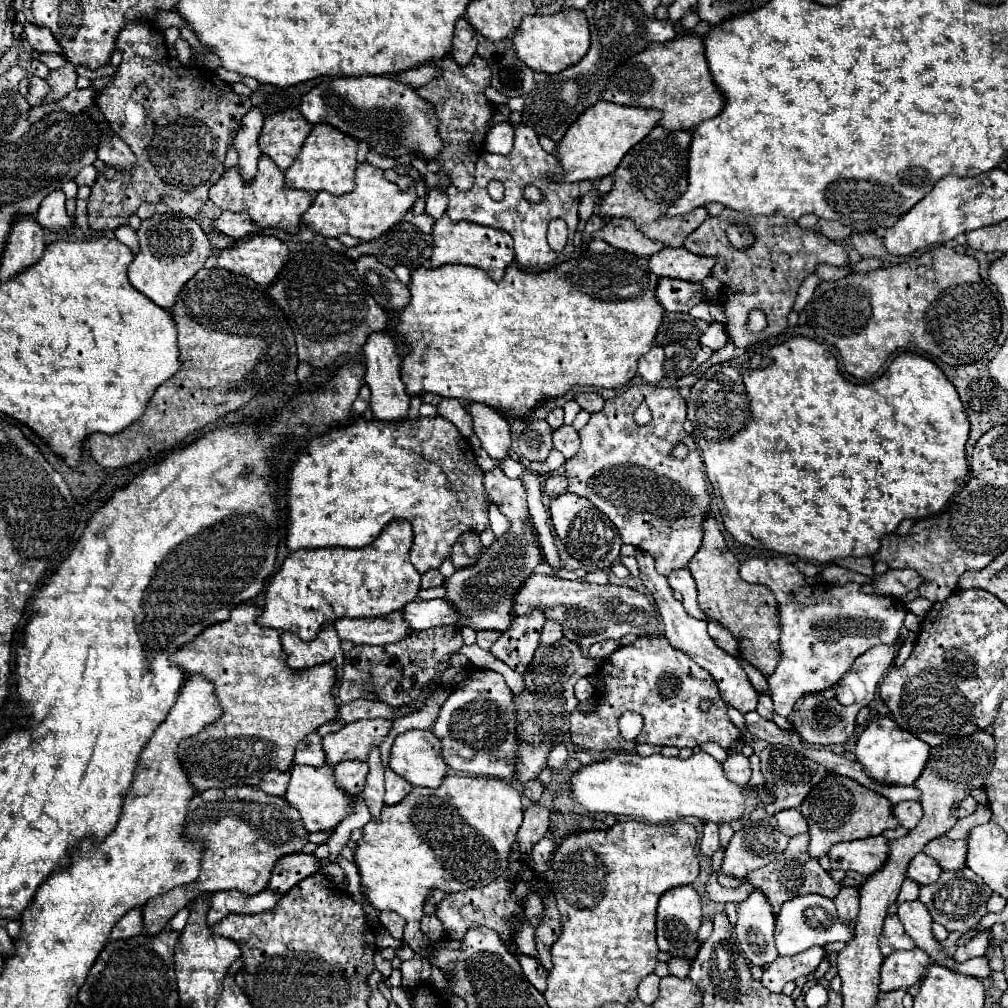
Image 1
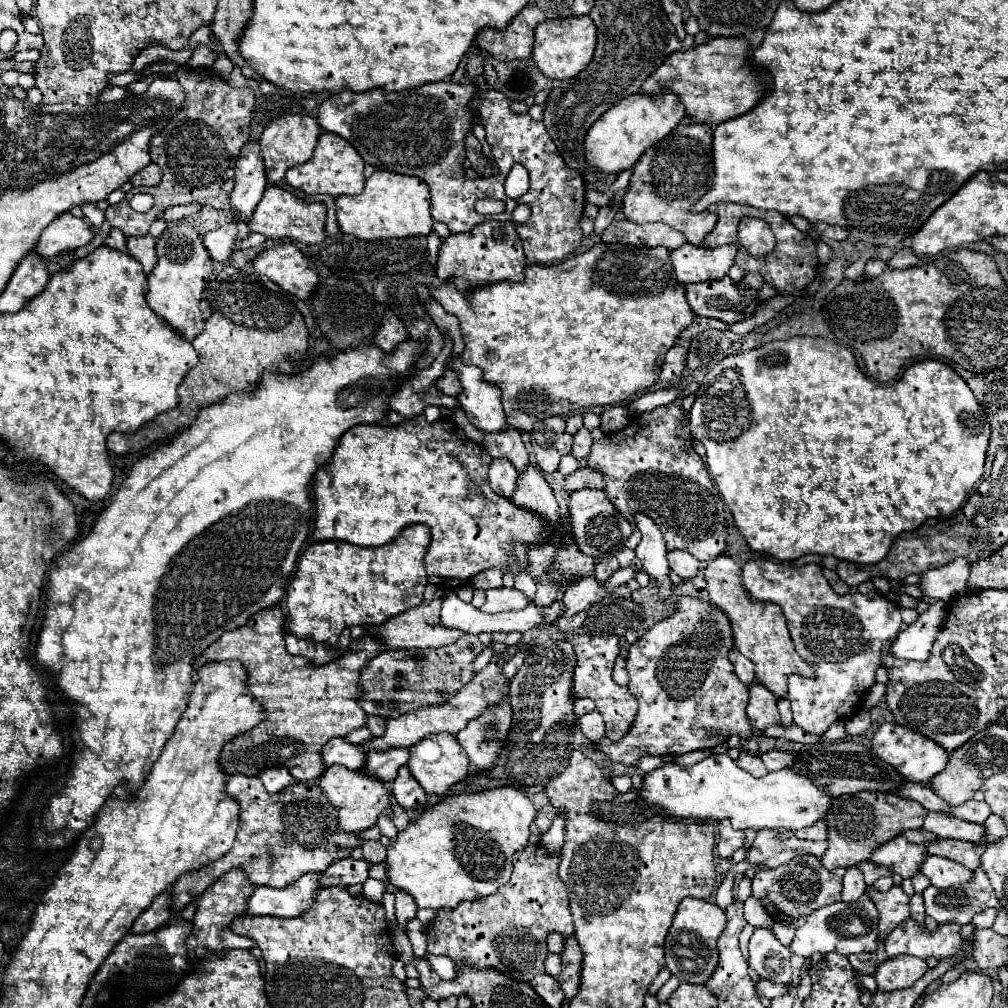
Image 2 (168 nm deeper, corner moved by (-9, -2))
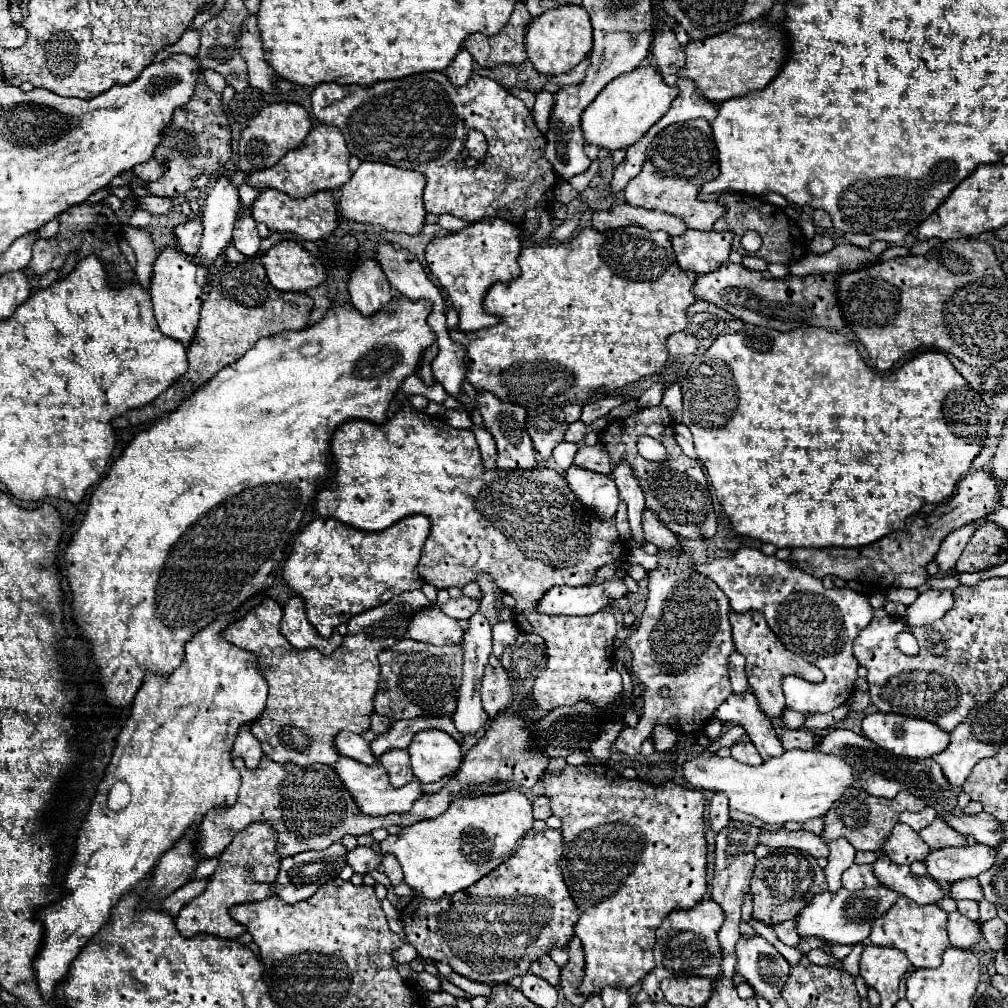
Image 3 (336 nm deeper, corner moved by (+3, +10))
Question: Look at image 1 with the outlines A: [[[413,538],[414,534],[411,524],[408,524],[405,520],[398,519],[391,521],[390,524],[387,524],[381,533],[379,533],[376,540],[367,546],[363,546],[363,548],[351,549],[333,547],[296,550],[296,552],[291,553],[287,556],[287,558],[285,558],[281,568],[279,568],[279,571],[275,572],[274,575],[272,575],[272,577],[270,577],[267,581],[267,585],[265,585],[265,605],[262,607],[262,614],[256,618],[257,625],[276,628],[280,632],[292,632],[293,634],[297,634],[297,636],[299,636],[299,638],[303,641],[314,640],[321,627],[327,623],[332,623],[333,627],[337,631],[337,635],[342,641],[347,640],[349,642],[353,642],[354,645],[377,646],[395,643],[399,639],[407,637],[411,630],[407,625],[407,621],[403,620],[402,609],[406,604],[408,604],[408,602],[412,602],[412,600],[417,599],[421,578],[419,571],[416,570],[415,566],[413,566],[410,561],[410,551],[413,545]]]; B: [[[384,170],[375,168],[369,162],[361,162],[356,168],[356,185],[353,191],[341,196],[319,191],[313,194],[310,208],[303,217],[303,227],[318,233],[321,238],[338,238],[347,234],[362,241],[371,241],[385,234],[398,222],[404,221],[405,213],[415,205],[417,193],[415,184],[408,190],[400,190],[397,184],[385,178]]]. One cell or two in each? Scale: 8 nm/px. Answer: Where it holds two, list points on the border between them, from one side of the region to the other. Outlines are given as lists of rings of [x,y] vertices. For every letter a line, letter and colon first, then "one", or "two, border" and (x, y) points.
A: two, border (401, 611), (392, 611), (382, 616), (338, 617), (332, 623)
B: one

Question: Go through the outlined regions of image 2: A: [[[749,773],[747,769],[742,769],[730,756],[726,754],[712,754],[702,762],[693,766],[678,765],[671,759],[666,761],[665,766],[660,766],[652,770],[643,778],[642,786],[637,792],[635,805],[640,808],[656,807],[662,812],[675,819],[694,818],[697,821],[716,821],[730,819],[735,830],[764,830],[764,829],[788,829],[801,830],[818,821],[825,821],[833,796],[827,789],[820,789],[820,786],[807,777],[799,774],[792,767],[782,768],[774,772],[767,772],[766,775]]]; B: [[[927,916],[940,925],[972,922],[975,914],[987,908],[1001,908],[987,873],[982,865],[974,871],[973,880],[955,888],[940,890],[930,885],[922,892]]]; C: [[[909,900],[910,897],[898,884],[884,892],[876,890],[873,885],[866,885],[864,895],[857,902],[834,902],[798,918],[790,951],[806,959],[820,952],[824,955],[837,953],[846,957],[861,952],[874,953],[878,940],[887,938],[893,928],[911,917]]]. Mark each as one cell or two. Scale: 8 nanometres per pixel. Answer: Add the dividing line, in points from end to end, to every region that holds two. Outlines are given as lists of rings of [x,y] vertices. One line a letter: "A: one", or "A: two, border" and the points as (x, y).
A: one
B: one
C: two, border (864, 893), (875, 905), (878, 912), (878, 939)

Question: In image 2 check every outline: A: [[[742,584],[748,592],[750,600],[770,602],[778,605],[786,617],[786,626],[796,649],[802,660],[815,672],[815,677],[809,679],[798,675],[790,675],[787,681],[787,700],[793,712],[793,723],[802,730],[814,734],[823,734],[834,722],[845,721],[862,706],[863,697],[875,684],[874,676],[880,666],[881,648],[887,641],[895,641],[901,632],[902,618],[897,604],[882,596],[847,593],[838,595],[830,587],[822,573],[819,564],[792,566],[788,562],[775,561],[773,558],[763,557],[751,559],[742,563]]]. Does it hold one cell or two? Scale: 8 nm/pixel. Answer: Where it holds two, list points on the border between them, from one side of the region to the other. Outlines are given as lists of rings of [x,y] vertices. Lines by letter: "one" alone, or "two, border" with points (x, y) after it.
A: one

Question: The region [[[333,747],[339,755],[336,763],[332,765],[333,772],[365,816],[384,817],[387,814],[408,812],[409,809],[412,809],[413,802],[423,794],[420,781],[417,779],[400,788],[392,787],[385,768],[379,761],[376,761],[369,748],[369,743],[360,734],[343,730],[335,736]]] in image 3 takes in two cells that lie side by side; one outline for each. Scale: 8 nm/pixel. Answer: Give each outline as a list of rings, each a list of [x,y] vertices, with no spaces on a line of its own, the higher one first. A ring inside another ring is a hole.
[[[343,730],[335,736],[333,747],[338,755],[348,756],[358,762],[368,765],[376,762],[375,756],[372,755],[369,748],[369,743],[360,734]]]
[[[339,755],[336,763],[332,765],[332,769],[341,785],[344,785],[345,791],[348,791],[360,812],[365,816],[384,817],[387,814],[408,812],[409,809],[412,809],[413,802],[423,794],[420,781],[417,779],[400,788],[392,787],[389,784],[387,772],[379,761],[368,765],[348,758],[348,756]]]

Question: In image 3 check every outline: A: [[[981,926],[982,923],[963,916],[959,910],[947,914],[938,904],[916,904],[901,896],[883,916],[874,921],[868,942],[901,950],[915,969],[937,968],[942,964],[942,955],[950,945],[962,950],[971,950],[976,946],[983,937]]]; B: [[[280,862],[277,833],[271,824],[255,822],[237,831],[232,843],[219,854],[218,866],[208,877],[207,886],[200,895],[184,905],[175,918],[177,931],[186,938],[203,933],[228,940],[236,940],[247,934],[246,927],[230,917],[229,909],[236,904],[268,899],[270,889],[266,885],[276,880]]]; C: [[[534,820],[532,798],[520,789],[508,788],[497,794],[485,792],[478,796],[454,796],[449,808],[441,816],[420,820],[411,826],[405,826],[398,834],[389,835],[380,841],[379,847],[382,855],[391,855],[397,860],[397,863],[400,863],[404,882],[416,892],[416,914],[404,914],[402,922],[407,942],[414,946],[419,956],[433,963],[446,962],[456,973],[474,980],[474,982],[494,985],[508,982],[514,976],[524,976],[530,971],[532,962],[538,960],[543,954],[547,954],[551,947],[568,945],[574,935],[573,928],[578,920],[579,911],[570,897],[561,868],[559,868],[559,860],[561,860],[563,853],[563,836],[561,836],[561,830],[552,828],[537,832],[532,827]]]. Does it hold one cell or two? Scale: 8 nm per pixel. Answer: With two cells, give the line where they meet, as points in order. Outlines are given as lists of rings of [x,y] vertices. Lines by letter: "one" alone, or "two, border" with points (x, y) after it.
A: two, border (948, 914), (946, 931), (951, 944)
B: one
C: two, border (533, 829), (518, 843), (513, 854), (470, 886), (439, 899), (430, 900), (416, 894)

